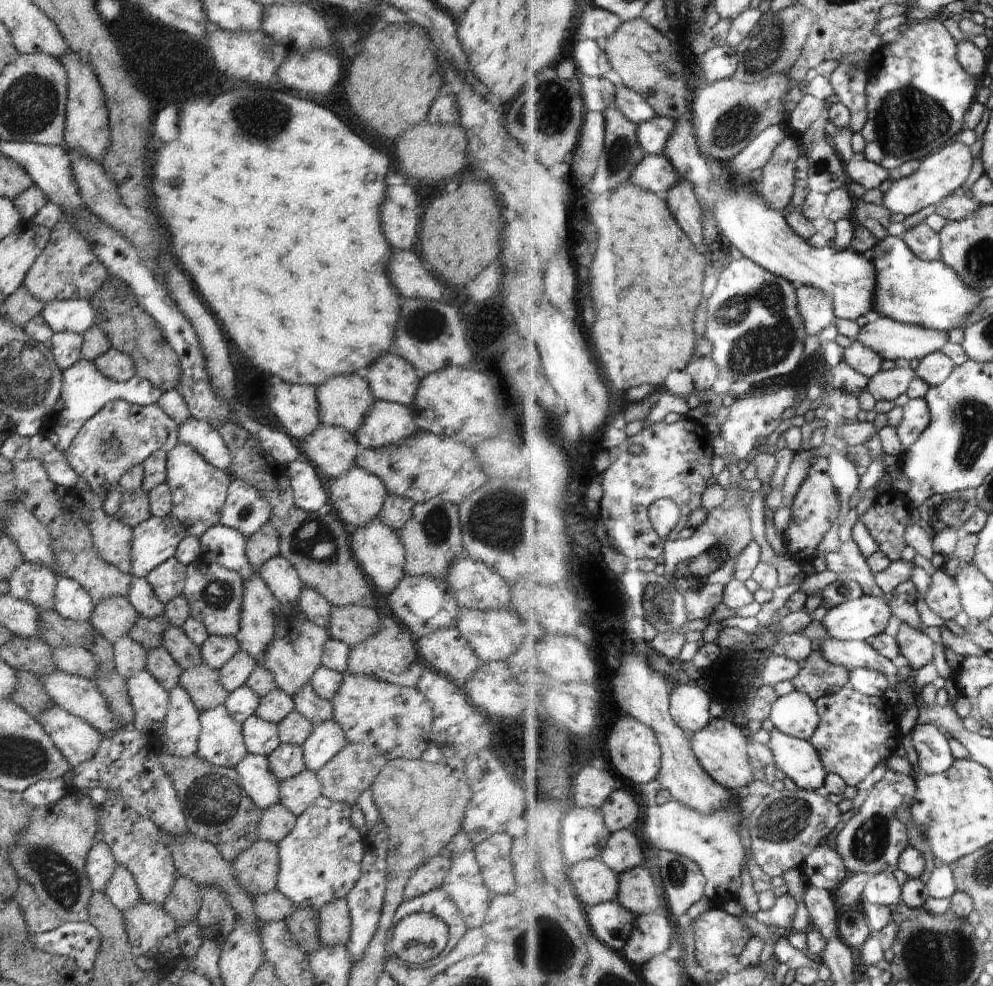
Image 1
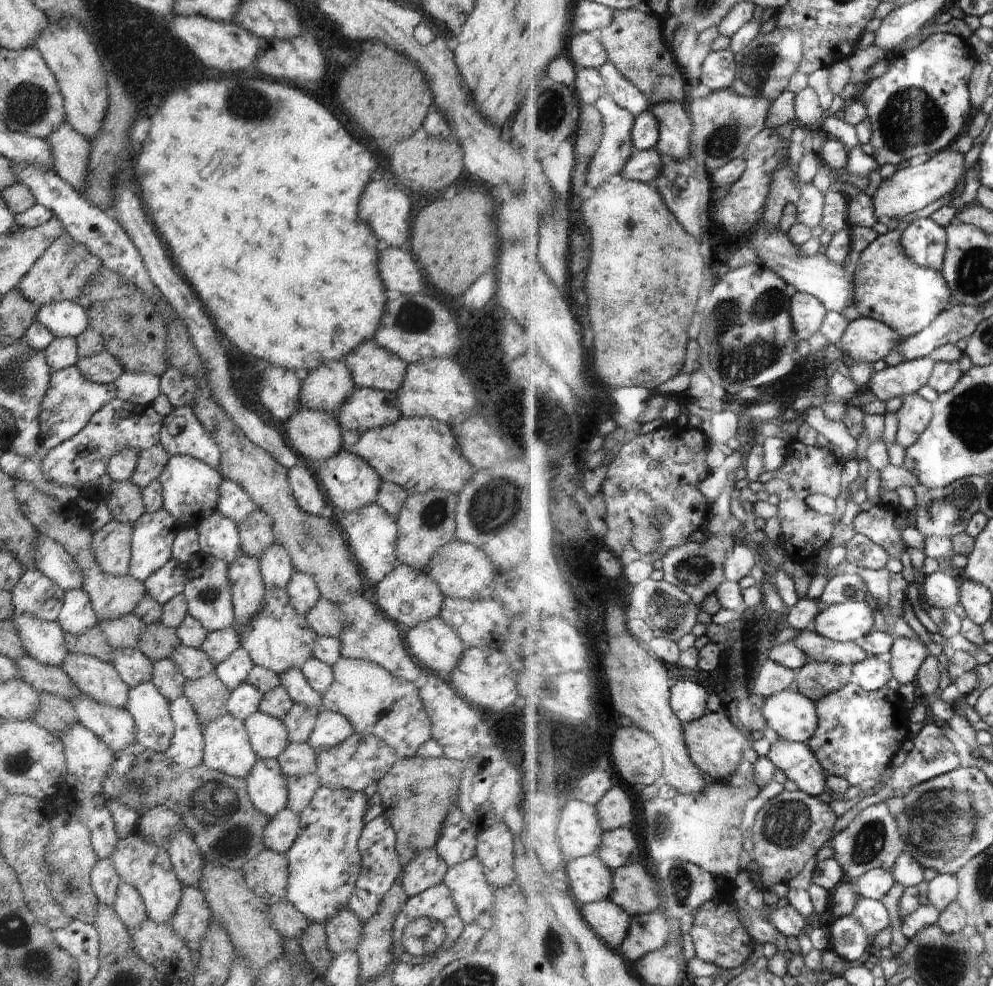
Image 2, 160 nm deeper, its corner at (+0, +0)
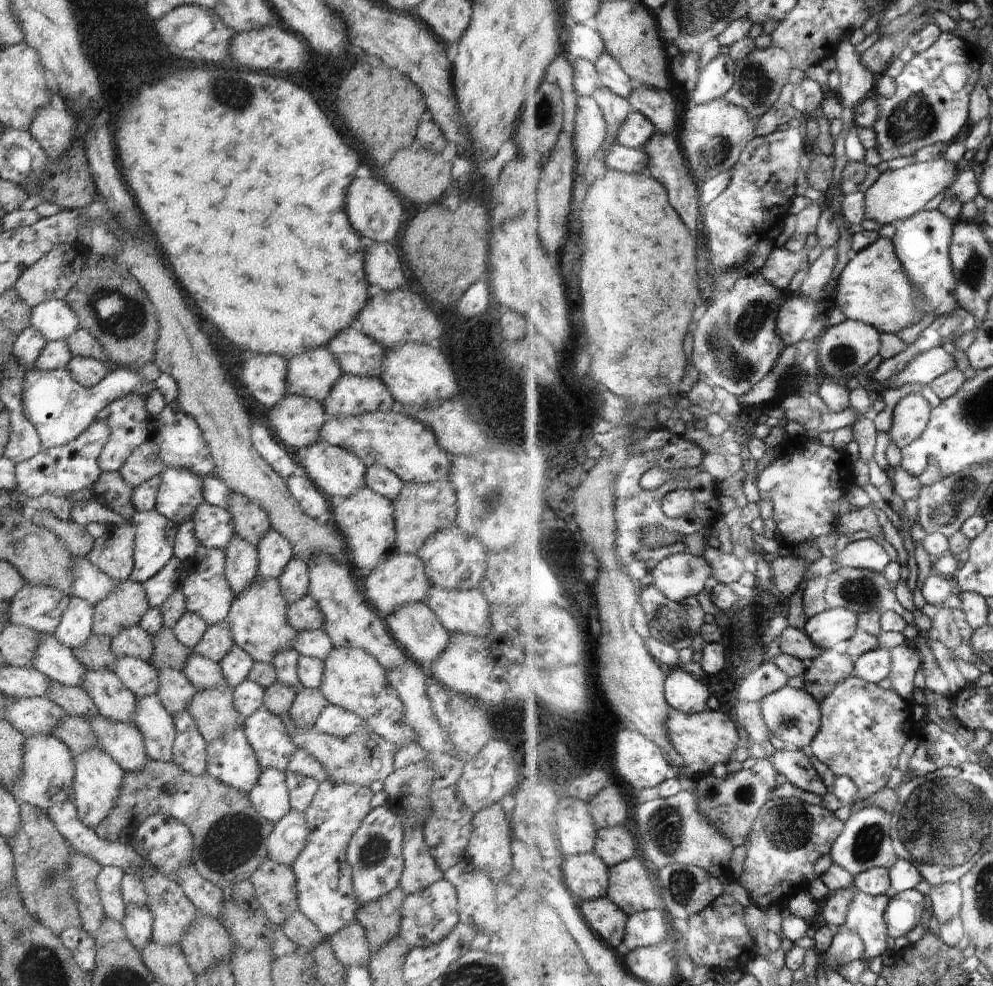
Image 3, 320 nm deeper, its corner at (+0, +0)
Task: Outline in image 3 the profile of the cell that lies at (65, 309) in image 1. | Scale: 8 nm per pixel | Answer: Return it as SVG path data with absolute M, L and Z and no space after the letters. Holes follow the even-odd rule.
M59 299L42 302L32 309L30 325L46 338L46 341L68 339L79 329L76 312Z

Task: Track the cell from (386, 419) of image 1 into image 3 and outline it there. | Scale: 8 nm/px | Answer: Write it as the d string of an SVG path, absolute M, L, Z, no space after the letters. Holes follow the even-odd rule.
M342 374L322 405L334 418L358 416L364 412L388 412L396 408L390 390L379 378L358 378Z

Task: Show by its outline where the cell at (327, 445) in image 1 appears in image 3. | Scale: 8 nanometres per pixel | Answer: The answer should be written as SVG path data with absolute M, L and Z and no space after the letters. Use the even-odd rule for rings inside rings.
M286 394L269 417L277 439L299 451L318 442L320 428L331 419L320 402L292 394Z

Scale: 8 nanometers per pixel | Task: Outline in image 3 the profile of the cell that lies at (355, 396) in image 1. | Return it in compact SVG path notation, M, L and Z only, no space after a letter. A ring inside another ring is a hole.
M325 347L304 350L288 360L287 394L323 403L340 376L340 362Z

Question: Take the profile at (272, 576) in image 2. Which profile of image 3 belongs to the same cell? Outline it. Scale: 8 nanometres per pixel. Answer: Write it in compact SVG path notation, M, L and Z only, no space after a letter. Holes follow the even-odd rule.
M273 529L264 534L256 550L259 574L262 578L270 580L277 580L293 558L292 544Z

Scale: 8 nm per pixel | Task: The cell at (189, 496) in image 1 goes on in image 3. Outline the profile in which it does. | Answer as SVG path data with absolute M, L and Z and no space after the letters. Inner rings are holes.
M167 468L160 475L155 510L177 526L193 521L194 512L204 502L200 474L188 468Z

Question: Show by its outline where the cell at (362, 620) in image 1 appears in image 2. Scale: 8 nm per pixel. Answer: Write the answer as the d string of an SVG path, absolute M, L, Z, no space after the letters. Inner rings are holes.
M321 596L319 601L303 615L318 637L334 637L339 640L343 620L338 604Z

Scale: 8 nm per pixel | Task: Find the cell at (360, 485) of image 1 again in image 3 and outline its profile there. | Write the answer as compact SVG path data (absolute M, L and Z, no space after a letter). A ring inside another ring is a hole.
M325 441L314 442L312 446L300 451L299 464L308 478L326 495L333 497L335 500L350 498L356 492L360 492L360 488L367 486L365 482L367 467L362 463L362 460L338 446L327 444Z

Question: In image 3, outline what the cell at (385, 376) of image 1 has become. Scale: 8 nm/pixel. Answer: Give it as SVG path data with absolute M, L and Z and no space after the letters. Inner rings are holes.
M356 325L340 330L325 348L340 362L342 374L358 378L379 378L382 374L385 349L360 333Z

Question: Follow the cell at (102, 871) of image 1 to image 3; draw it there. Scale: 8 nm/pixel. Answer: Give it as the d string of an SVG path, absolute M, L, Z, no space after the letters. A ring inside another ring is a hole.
M109 865L104 866L96 878L96 886L105 916L120 923L124 918L125 910L120 889L124 876L122 869Z

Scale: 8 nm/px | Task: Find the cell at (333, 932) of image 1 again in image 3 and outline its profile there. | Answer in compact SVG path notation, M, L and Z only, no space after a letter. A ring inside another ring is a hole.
M352 922L332 934L329 938L331 950L336 959L346 968L348 966L367 967L371 958L365 938L365 931L360 922Z

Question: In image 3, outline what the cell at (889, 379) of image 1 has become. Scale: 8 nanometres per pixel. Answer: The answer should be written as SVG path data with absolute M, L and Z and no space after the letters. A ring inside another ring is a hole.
M943 345L937 346L918 355L900 374L891 379L890 388L899 388L905 384L931 385L957 366L958 360L954 354L950 354Z

